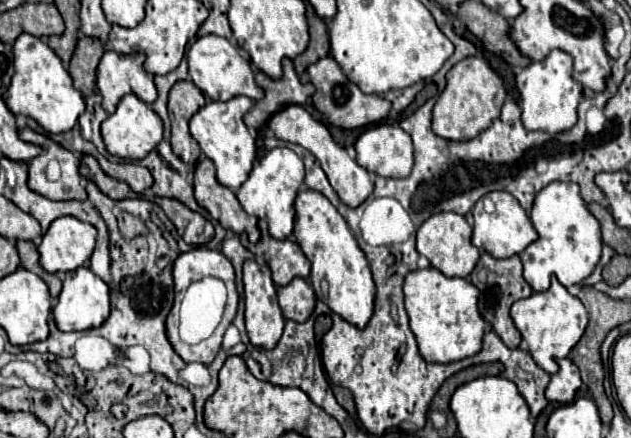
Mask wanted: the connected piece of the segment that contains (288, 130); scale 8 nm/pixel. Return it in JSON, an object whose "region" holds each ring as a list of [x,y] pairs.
{"region":[[[288,105],[288,107],[282,107],[280,111],[276,111],[270,119],[268,119],[268,127],[274,131],[274,135],[282,141],[288,141],[288,143],[298,143],[302,145],[304,149],[308,149],[322,165],[330,185],[334,187],[334,191],[338,193],[338,197],[348,205],[348,207],[358,207],[360,203],[364,203],[368,199],[368,195],[372,193],[374,189],[374,181],[370,177],[370,173],[360,167],[354,159],[348,157],[346,149],[340,147],[338,143],[334,143],[330,131],[320,123],[316,121],[304,107],[300,105]]]}

